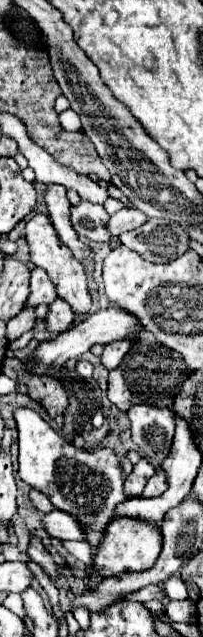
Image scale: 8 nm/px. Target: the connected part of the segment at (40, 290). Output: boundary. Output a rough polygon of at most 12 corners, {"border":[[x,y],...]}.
{"border":[[40,267],[30,273],[30,295],[24,309],[50,305],[58,297],[48,273]]}

